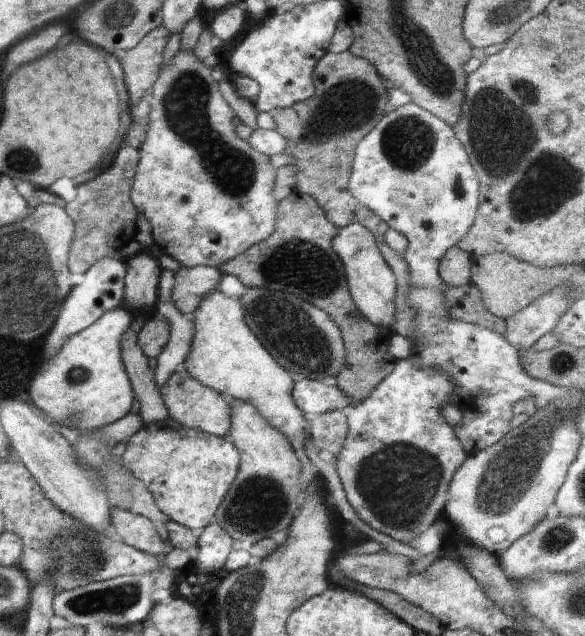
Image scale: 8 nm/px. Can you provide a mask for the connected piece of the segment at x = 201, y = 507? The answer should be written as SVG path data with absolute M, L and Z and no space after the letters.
M172 419L166 423L162 421L160 424L145 425L134 433L134 437L129 439L126 445L120 463L146 485L154 496L158 509L168 517L169 521L179 523L188 529L203 529L209 524L240 467L240 453L230 440L190 429Z

